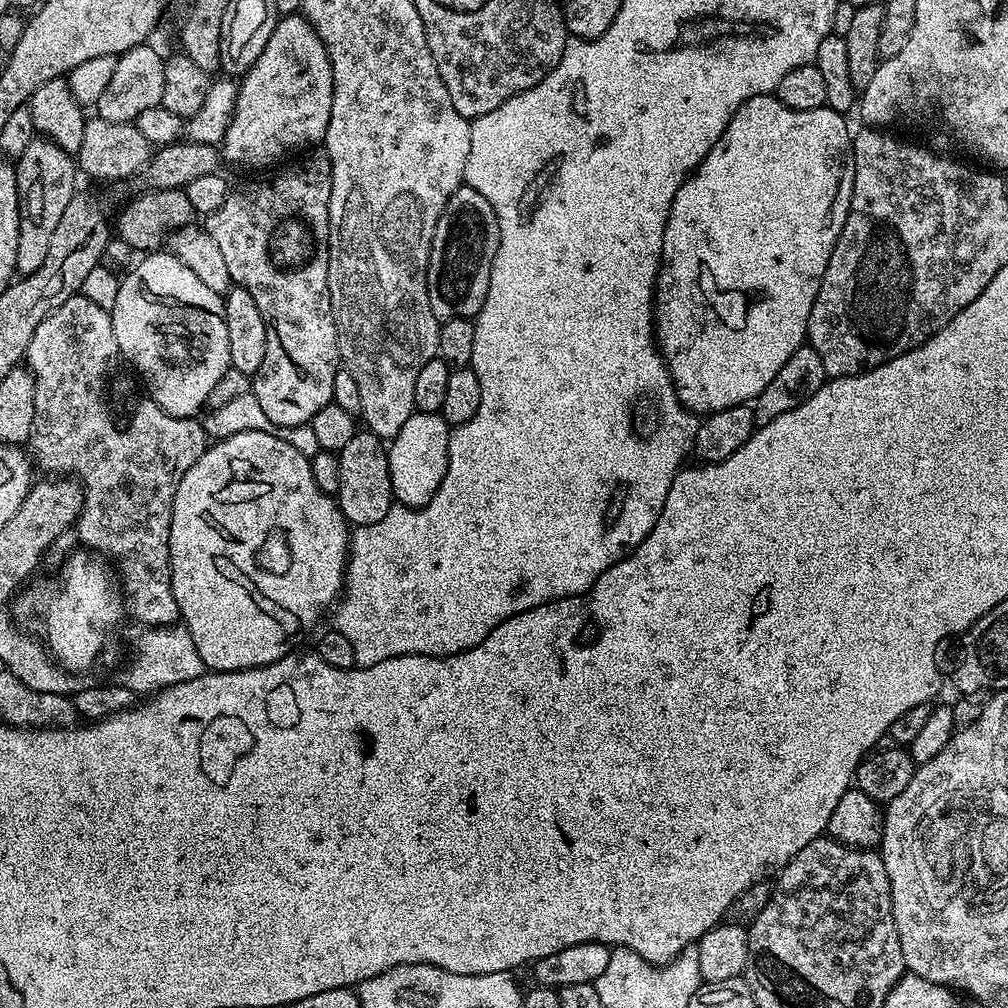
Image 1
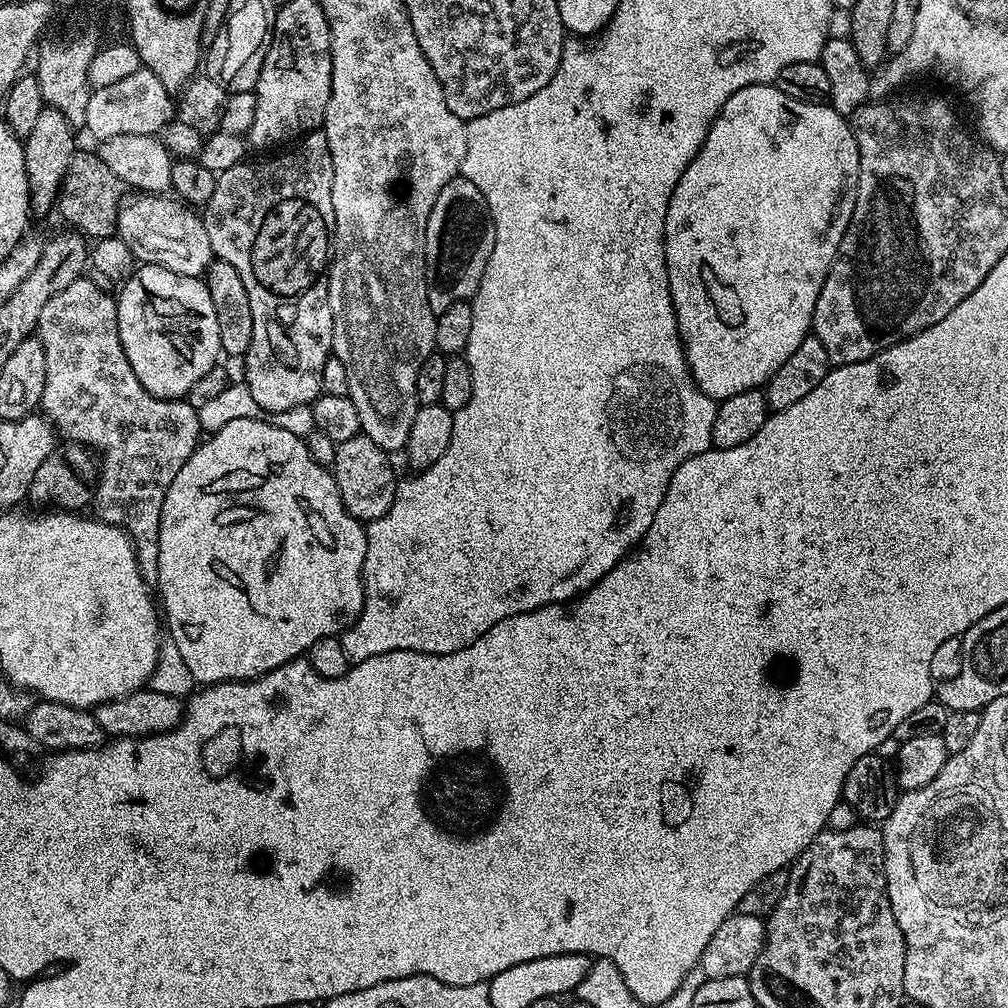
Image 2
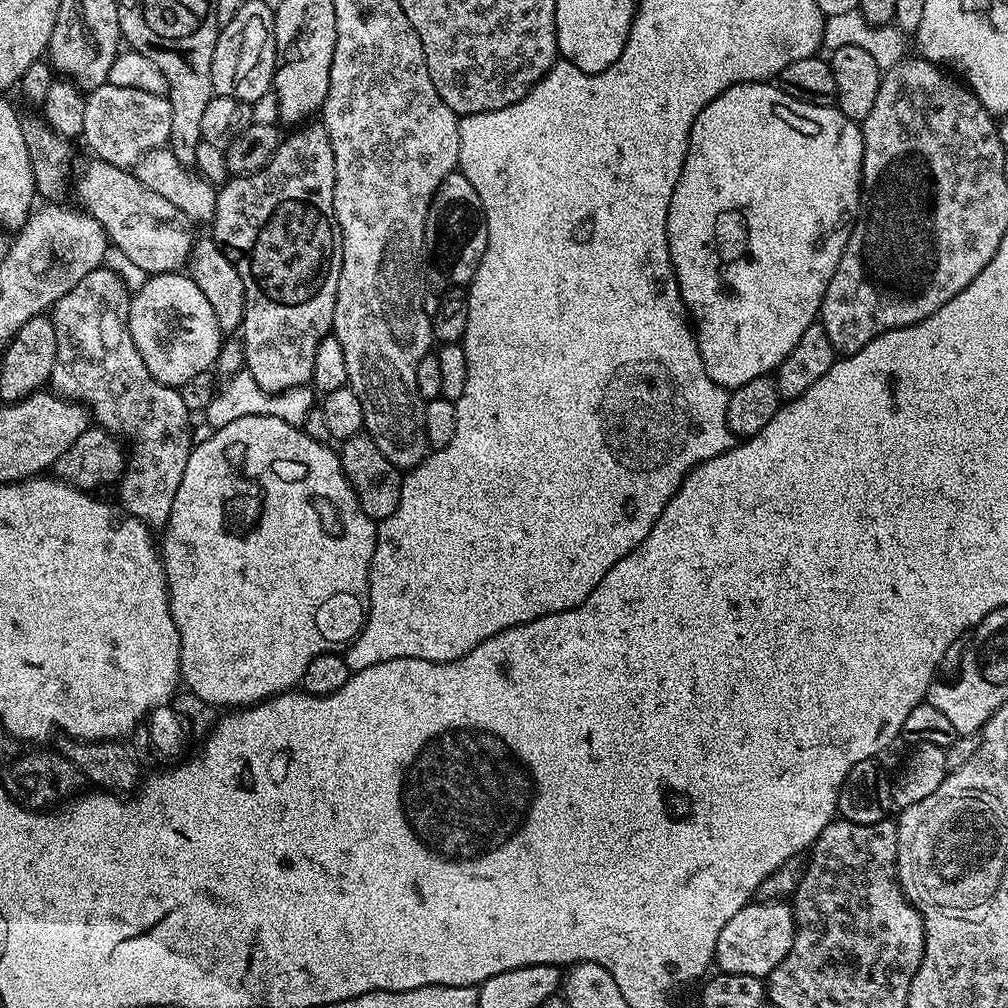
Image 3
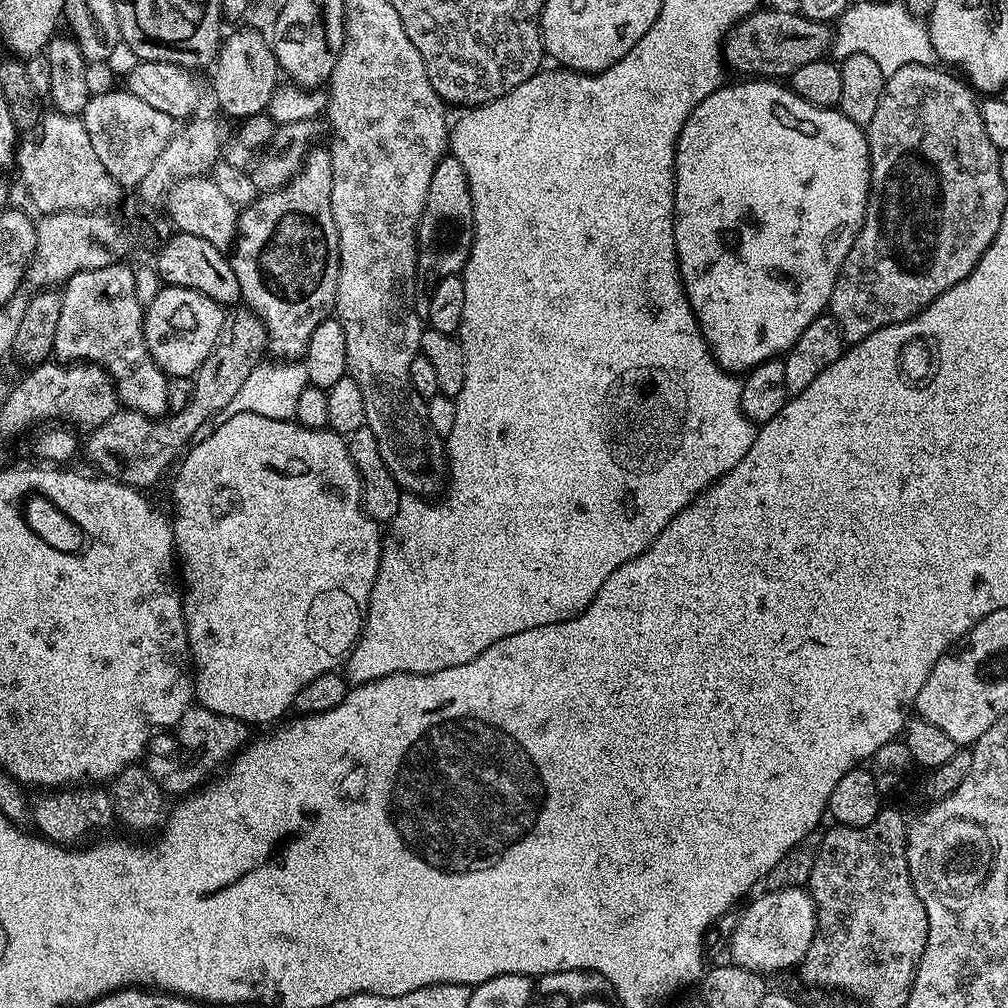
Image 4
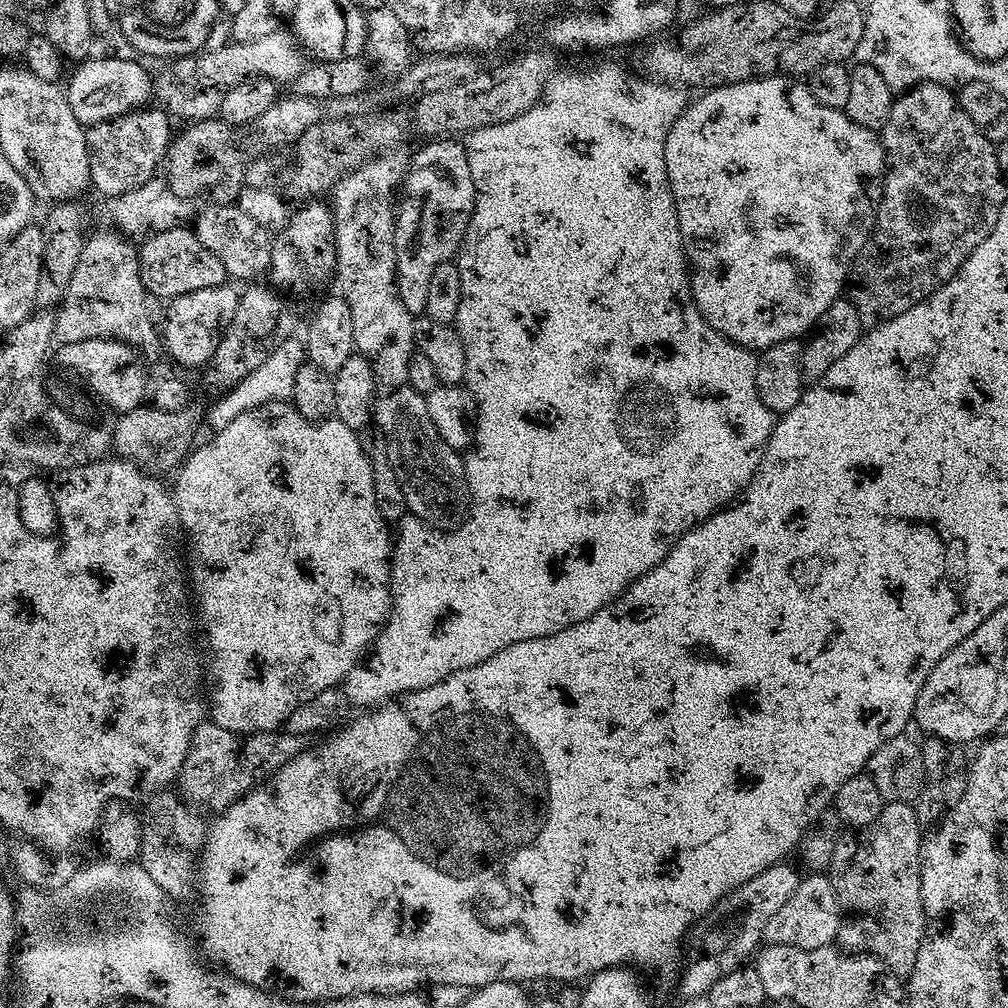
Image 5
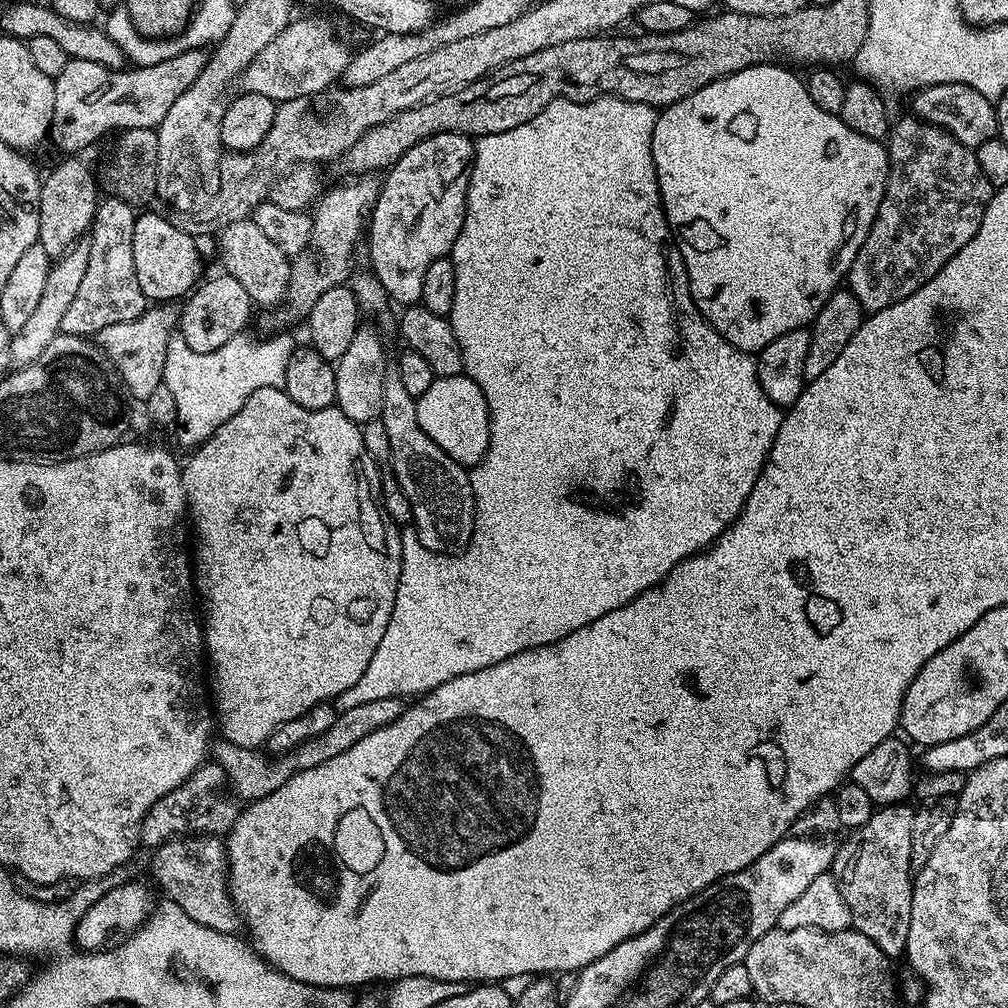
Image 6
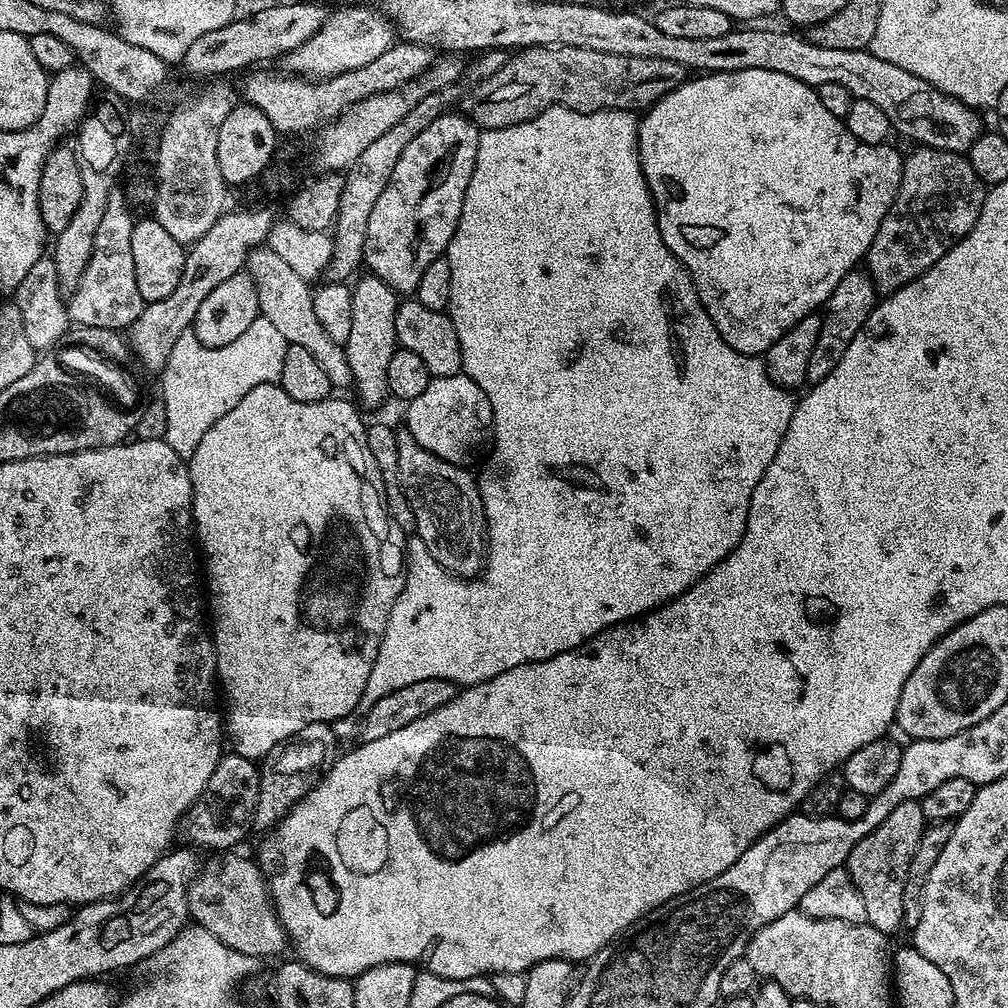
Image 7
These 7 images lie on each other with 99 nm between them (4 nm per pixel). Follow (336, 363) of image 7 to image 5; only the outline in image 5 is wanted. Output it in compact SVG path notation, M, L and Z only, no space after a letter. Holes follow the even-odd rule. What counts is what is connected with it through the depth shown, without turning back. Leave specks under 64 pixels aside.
M220 202L224 204L216 204L209 212L204 212L195 217L194 231L198 242L202 242L202 246L206 246L206 250L210 250L210 254L218 257L218 262L222 262L222 266L226 270L226 274L233 281L248 280L244 282L252 282L257 278L263 277L268 271L268 263L270 262L270 254L272 253L272 242L270 239L269 229L258 226L258 222L254 222L254 218L250 218L247 214L242 214L242 210L232 202Z

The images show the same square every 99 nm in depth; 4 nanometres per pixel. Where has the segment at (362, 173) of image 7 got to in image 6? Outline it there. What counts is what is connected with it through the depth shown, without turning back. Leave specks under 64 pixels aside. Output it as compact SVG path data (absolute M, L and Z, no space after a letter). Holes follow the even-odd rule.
M356 174L345 184L332 188L321 195L312 218L311 250L301 252L291 261L292 283L290 295L284 303L267 309L264 315L264 332L275 334L287 329L287 324L303 321L314 310L314 302L326 294L326 290L334 290L339 284L347 285L352 272L352 255L356 252L356 243L361 243L366 232L366 221L371 217L372 208L380 193L381 177L376 174ZM352 272L352 273L351 273ZM349 275L349 276L348 276Z

